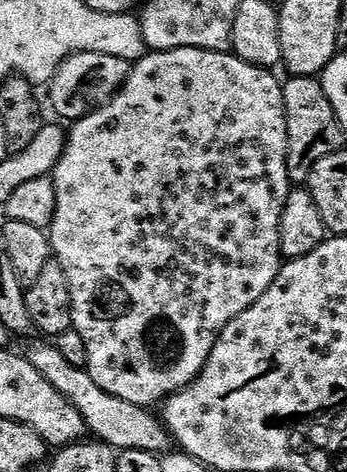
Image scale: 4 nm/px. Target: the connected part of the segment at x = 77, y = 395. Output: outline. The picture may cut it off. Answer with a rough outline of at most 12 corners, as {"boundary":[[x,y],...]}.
{"boundary":[[57,344],[28,360],[115,451],[162,455],[170,432],[149,408],[96,387]]}

